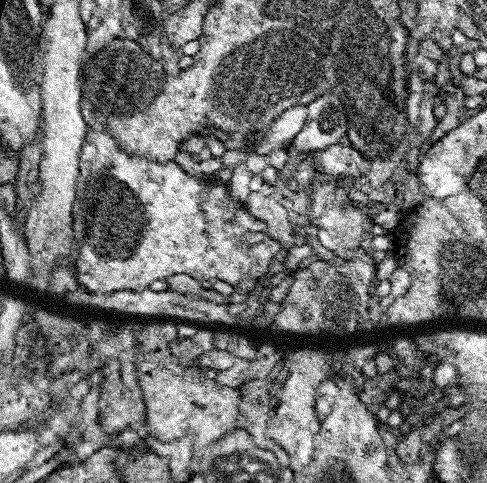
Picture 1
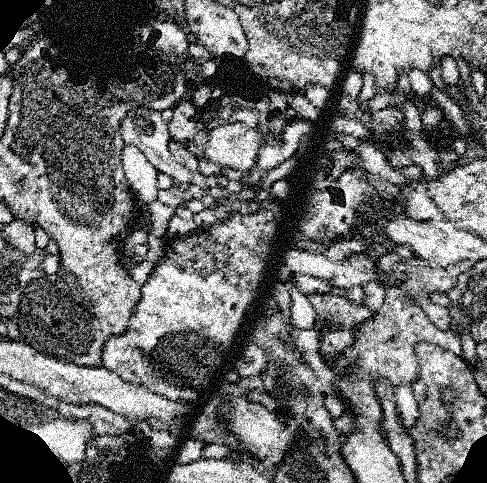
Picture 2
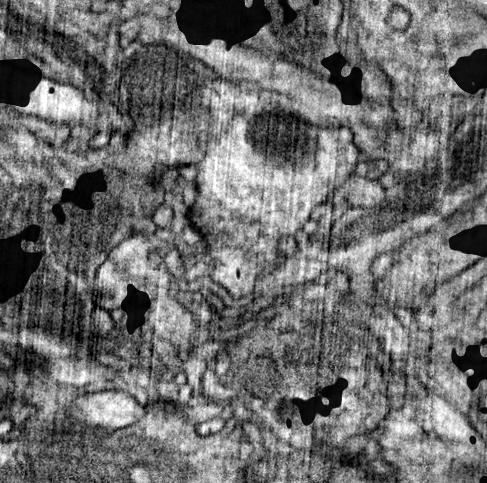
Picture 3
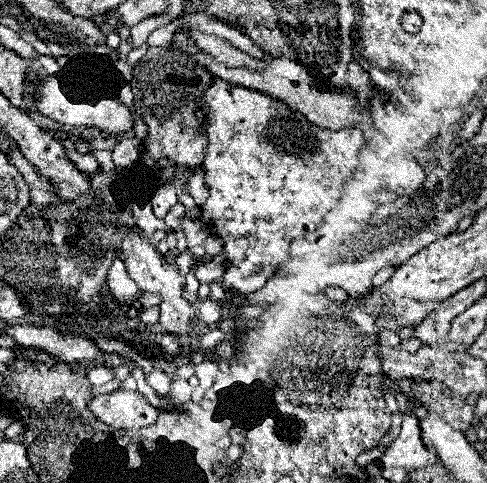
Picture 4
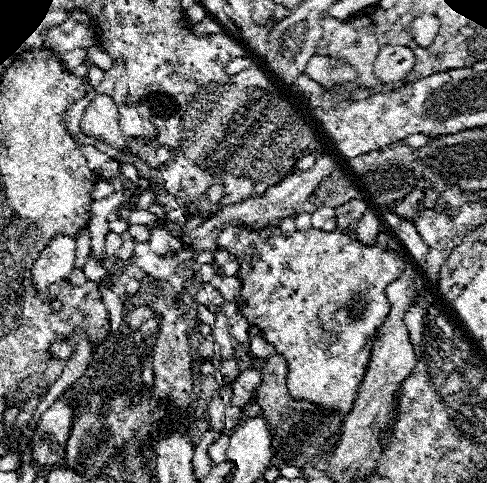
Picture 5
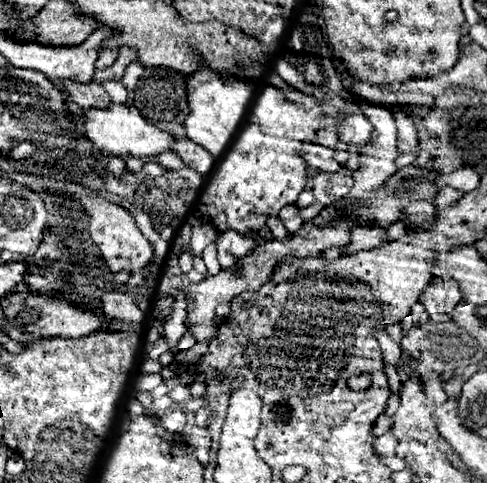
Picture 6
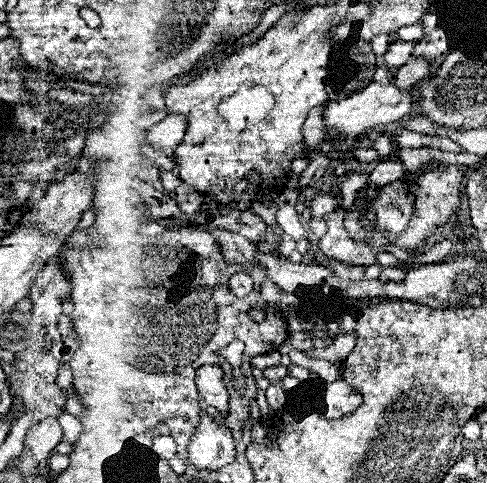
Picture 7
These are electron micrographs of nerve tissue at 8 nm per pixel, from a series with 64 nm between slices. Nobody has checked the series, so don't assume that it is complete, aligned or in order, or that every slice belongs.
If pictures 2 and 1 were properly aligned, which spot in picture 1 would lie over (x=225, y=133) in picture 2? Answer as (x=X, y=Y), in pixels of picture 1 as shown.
(x=341, y=199)

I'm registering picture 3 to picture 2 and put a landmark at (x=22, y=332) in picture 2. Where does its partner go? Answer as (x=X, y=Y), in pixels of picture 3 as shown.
(x=143, y=52)

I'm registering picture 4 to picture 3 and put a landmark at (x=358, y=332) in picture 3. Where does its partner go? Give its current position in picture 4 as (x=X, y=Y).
(x=357, y=349)

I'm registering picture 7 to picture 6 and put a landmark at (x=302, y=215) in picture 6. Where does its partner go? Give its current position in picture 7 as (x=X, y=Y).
(x=175, y=197)

